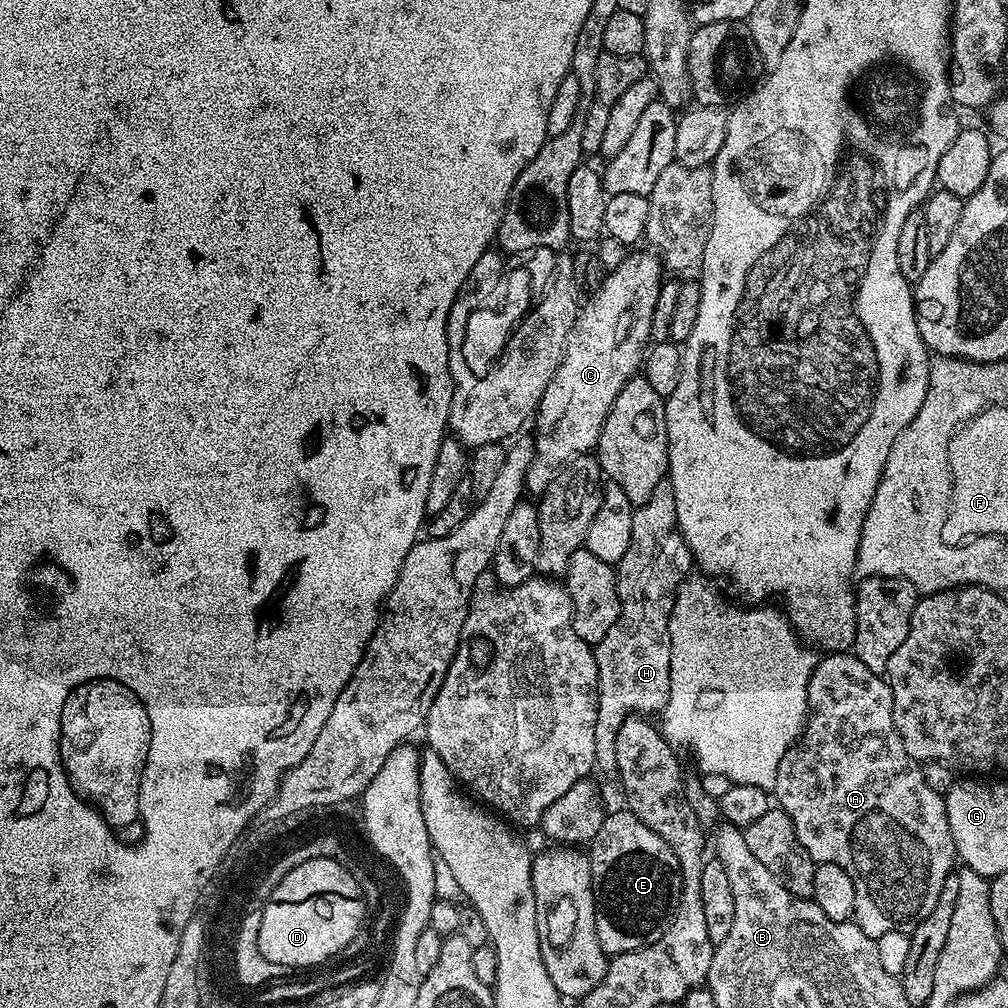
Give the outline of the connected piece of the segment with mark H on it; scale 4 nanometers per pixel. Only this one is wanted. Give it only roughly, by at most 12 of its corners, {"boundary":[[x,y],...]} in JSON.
{"boundary":[[672,481],[634,511],[618,622],[594,646],[595,767],[670,694],[670,610],[693,571]]}

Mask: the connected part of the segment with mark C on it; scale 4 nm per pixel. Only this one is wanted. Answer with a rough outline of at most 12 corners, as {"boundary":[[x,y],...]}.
{"boundary":[[633,251],[576,313],[534,416],[529,493],[591,453],[666,276]]}

